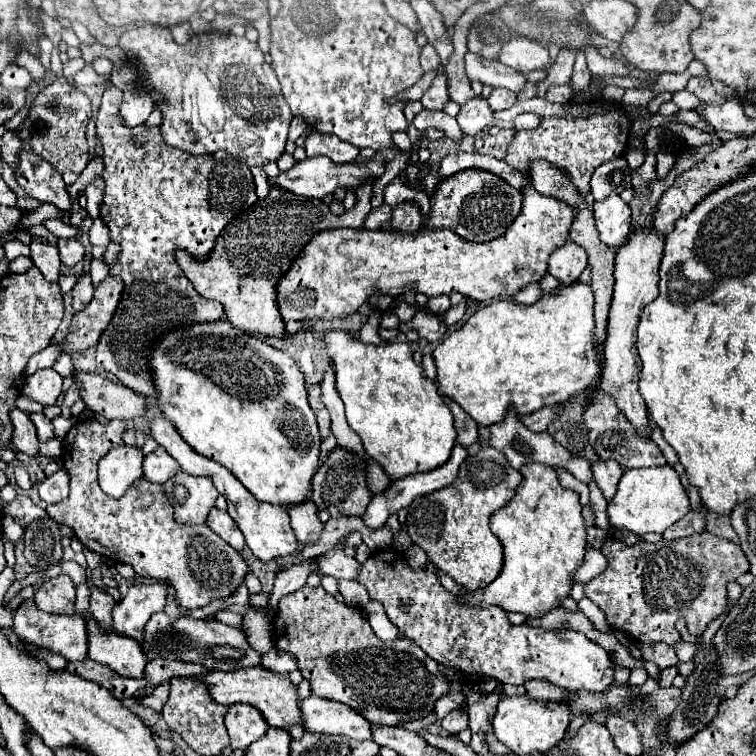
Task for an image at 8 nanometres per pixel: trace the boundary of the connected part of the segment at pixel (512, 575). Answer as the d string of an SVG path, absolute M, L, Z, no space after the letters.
M527 462L519 472L523 482L515 490L515 498L507 502L505 508L491 514L491 530L501 540L505 552L503 570L483 590L461 598L467 604L497 604L507 612L521 612L537 618L569 596L573 586L571 574L583 564L587 532L579 494L563 488L553 468L539 462Z

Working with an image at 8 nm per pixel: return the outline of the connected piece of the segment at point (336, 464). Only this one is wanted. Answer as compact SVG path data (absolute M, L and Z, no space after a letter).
M335 448L331 456L321 464L311 480L311 500L319 510L327 510L331 518L335 516L363 516L367 504L371 502L371 492L365 482L365 462L363 458Z

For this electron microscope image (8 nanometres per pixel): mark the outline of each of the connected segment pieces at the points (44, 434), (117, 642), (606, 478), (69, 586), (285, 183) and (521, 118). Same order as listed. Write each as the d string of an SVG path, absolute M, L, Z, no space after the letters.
M33 412L33 414L29 414L29 418L31 418L31 422L35 424L37 436L39 436L41 442L45 442L45 440L49 440L49 438L55 436L55 434L53 434L53 424L51 424L51 420L49 420L43 412Z
M83 614L89 628L89 658L109 666L121 676L143 678L147 658L133 638L121 634L105 634L91 614Z
M599 460L593 466L593 476L595 476L595 484L601 488L603 496L607 502L611 502L611 498L615 496L619 478L623 476L623 468L619 466L619 462L615 460Z
M61 574L41 584L35 592L35 604L49 614L73 614L75 612L75 584L69 576Z
M305 158L301 162L295 162L295 166L291 170L279 172L275 178L269 178L271 186L277 186L281 190L293 192L297 196L305 196L305 198L323 198L327 194L335 194L339 188L347 188L347 190L355 190L361 184L365 184L369 178L379 178L385 172L385 164L381 160L369 160L363 164L335 164L329 158Z
M519 114L513 125L517 130L533 130L535 126L539 126L539 122L541 122L541 118L535 114Z

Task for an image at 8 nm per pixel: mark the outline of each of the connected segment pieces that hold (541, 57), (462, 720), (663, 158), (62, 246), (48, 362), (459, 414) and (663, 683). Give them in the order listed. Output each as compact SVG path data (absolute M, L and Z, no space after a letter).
M515 36L503 46L497 60L521 74L527 74L531 70L545 68L549 64L549 52L525 36Z
M457 708L457 710L451 710L443 720L441 720L443 728L451 734L457 734L461 730L467 730L469 728L469 716L467 716L467 708Z
M663 151L658 152L656 158L656 174L658 178L665 178L669 170L675 163L675 157L673 154L667 154Z
M69 238L69 240L57 240L57 248L61 254L61 262L69 268L73 268L77 262L83 260L85 256L85 248L77 238Z
M49 344L45 350L41 350L39 354L35 354L35 356L29 360L27 370L25 370L25 376L33 376L35 372L39 372L39 370L43 370L43 368L51 368L59 354L61 354L61 348L55 346L55 344Z
M445 398L445 402L447 402L447 406L449 406L451 414L453 414L453 420L455 420L457 444L461 444L465 448L471 446L477 440L477 424L475 424L475 420L471 420L469 414L461 406L457 406L453 400Z
M677 666L663 668L663 670L659 672L659 678L657 678L657 682L659 682L659 686L661 686L661 688L669 688L675 676L677 676Z

